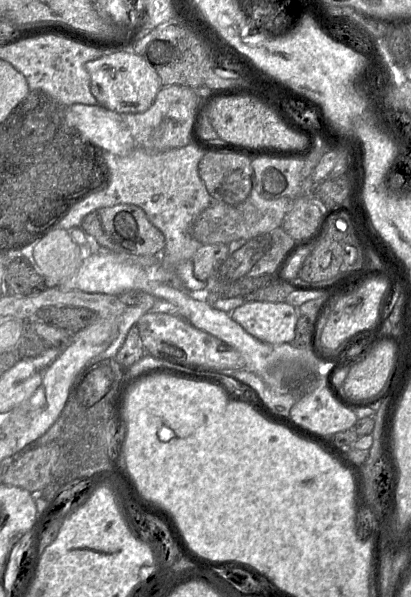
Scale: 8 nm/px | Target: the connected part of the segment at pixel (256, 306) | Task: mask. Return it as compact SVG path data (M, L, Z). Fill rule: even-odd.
M245 302L230 314L248 334L268 344L292 343L299 308L286 302Z

